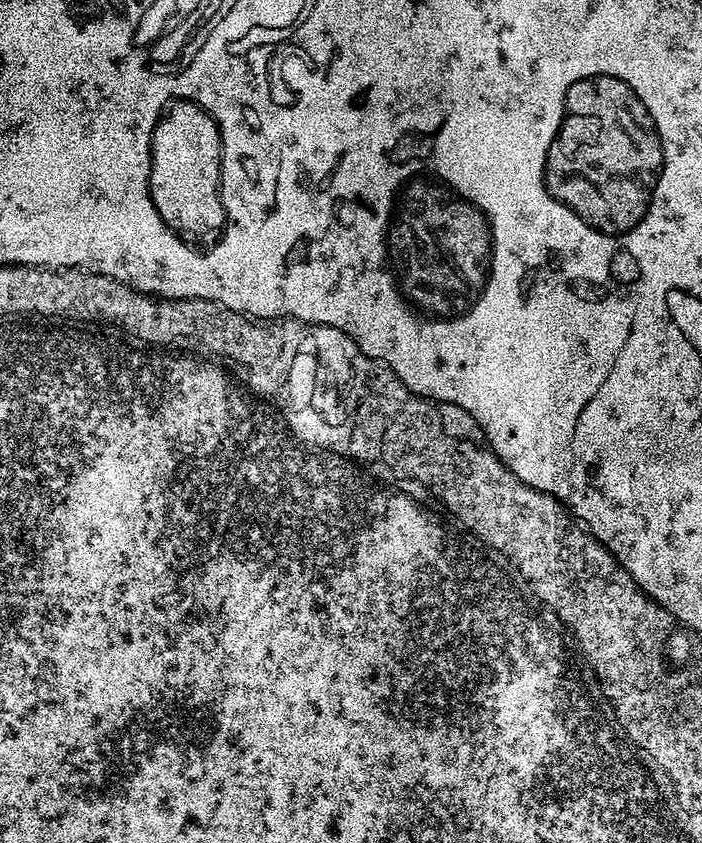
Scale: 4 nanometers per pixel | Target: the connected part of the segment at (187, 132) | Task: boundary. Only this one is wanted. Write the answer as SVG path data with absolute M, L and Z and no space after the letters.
M177 100L164 109L152 135L152 165L148 179L154 210L181 238L219 233L224 226L222 141L216 119L192 100Z

